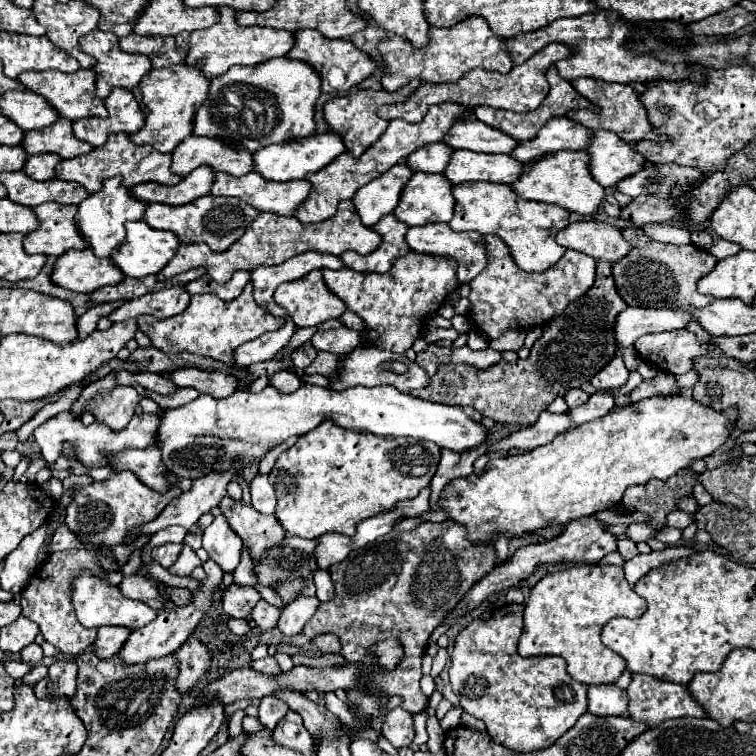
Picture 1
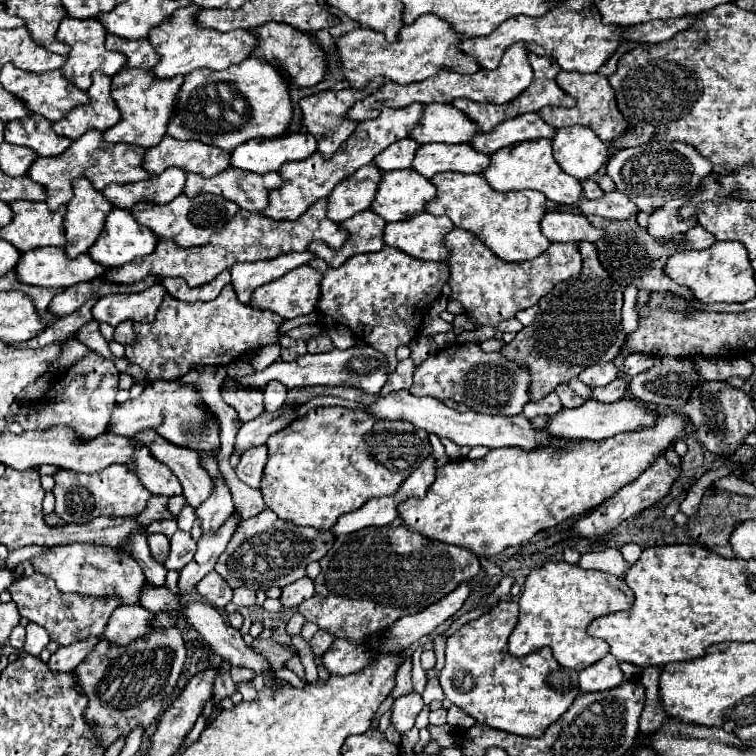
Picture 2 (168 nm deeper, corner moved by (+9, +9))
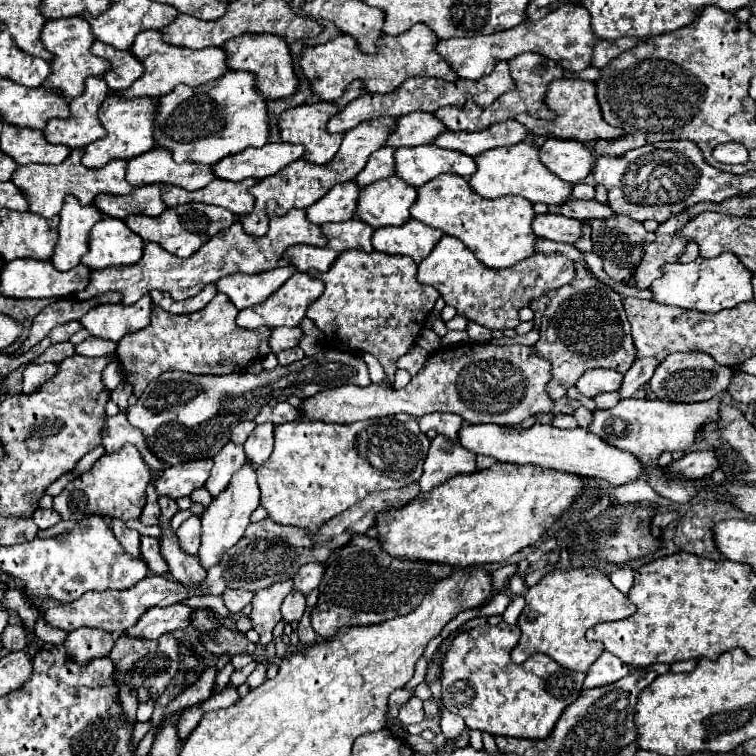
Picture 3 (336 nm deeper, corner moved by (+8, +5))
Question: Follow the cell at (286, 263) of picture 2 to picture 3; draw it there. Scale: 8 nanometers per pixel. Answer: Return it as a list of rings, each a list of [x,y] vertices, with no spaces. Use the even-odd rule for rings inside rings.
[[[286,265],[286,267],[278,267],[274,271],[262,271],[258,275],[234,273],[234,275],[222,277],[216,285],[218,285],[218,291],[226,293],[228,299],[238,309],[246,309],[246,307],[266,301],[280,285],[284,285],[284,281],[288,277],[292,277],[294,271],[296,271],[296,267]]]

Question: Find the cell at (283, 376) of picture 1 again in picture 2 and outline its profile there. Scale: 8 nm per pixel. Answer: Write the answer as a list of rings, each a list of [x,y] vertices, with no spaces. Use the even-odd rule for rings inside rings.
[[[269,383],[267,389],[263,391],[263,401],[265,401],[265,411],[275,411],[285,403],[287,387],[279,383]]]

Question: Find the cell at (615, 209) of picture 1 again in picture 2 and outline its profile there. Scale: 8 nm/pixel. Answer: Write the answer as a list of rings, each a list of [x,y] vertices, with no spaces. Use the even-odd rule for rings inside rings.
[[[581,179],[579,183],[581,183],[581,187],[583,187],[585,199],[599,199],[599,197],[603,195],[603,191],[601,191],[601,187],[597,185],[595,179]]]

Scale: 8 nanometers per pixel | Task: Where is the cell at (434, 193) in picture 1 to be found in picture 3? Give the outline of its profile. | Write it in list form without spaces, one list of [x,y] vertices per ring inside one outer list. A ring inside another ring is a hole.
[[[392,175],[360,191],[356,215],[374,229],[386,225],[404,225],[410,219],[410,207],[416,203],[416,187]]]

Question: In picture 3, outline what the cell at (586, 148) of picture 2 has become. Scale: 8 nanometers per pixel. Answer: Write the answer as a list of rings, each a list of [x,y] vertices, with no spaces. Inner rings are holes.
[[[550,137],[540,147],[542,163],[570,185],[584,181],[594,167],[594,153],[578,141]]]

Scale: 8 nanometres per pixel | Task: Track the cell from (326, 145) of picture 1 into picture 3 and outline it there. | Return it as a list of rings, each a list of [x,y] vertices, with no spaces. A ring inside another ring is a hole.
[[[268,143],[264,147],[248,147],[238,155],[230,155],[218,161],[212,169],[214,175],[228,181],[242,181],[248,177],[264,179],[282,171],[292,161],[304,155],[302,145],[292,143]]]

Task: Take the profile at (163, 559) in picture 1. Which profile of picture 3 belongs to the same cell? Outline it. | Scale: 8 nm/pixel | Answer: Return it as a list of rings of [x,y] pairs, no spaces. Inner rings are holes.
[[[140,537],[140,551],[142,551],[142,559],[146,561],[146,565],[148,565],[148,569],[152,573],[158,573],[158,575],[166,575],[168,573],[166,561],[162,559],[162,553],[160,553],[158,539]]]

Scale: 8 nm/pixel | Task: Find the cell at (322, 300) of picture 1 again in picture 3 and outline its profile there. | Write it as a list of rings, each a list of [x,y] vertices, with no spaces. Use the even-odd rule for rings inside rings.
[[[296,271],[274,295],[270,295],[270,299],[250,307],[250,309],[242,309],[236,317],[236,323],[240,327],[248,327],[248,329],[256,329],[262,325],[268,327],[280,327],[280,325],[288,325],[288,327],[296,327],[300,325],[300,321],[306,317],[306,307],[310,303],[314,303],[324,291],[324,283],[320,279],[312,279],[308,273]]]

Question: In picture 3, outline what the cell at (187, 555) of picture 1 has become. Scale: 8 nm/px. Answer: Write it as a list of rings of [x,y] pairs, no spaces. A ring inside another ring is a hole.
[[[194,515],[194,517],[188,517],[180,529],[178,529],[178,541],[180,541],[180,549],[190,553],[190,555],[196,555],[198,547],[200,547],[200,517]]]

